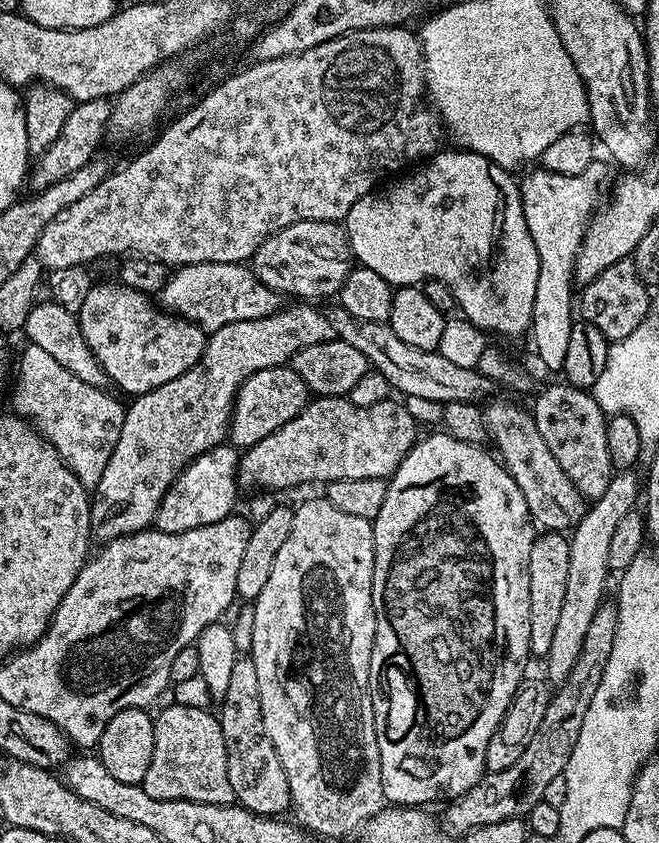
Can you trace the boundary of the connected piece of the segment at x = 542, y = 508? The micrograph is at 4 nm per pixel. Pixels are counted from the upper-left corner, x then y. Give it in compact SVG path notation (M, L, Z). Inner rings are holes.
M496 400L493 404L490 403L485 403L482 408L484 425L488 431L488 440L490 444L493 444L491 447L498 453L500 463L514 478L514 482L518 482L518 490L522 490L522 498L526 498L528 515L532 517L539 527L541 524L541 529L549 532L564 534L575 528L576 523L585 514L586 498L570 482L570 478L566 478L566 470L562 470L562 466L558 466L558 461L554 459L554 454L550 454L542 434L538 434L538 426L534 422L531 411L527 407L519 408L518 405L511 404L508 400Z

